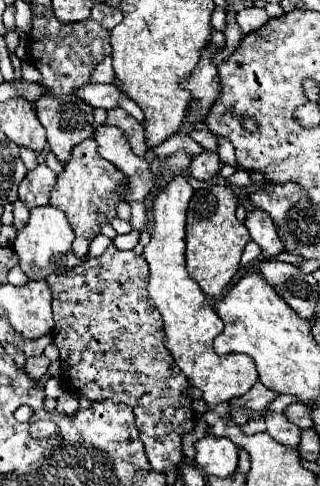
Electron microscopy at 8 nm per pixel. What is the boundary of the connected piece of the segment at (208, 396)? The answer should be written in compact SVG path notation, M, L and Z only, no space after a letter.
M177 151L171 153L167 157L169 163L169 171L173 173L173 179L161 189L161 193L157 195L155 203L153 203L153 223L151 223L151 241L149 245L143 247L143 255L145 261L149 265L149 285L147 285L147 293L149 297L155 301L155 307L159 309L163 323L165 323L165 347L169 349L169 353L173 355L177 367L187 375L189 383L197 389L201 389L203 393L203 401L207 403L207 407L215 407L223 401L231 401L233 397L245 395L257 381L257 371L255 371L255 363L249 355L223 355L219 357L213 351L213 339L223 331L223 321L219 319L219 315L213 311L213 307L205 301L205 293L199 289L199 285L189 277L187 269L185 269L185 213L187 213L187 205L191 201L193 195L193 187L187 181L187 169L191 165L193 155L189 155L187 151Z

